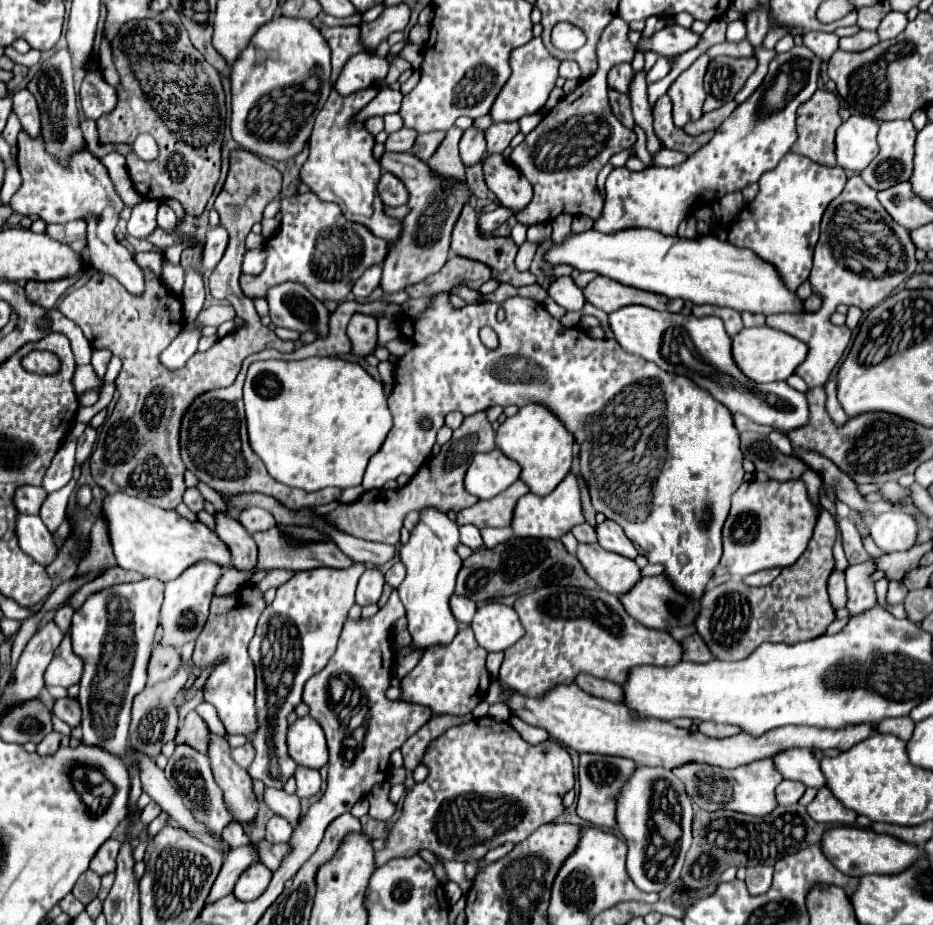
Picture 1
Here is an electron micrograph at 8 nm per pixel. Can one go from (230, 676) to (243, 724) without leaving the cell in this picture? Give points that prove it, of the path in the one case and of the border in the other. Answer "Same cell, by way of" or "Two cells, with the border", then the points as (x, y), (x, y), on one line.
Same cell, by way of (237, 701)

